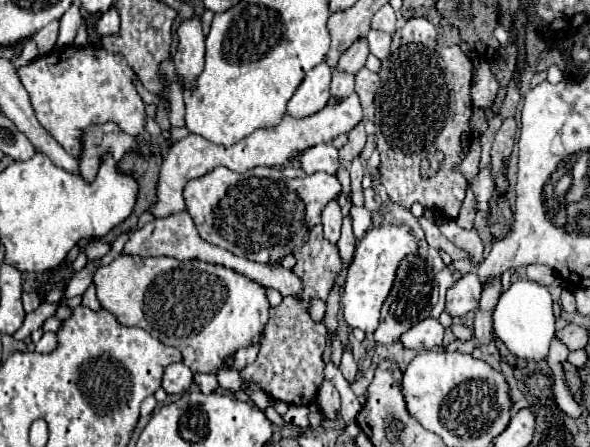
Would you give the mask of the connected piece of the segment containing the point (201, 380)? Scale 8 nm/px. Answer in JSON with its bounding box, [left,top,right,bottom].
[194,374,219,394]

